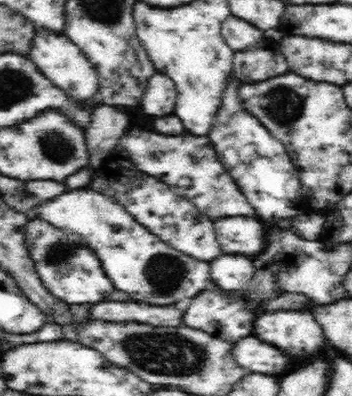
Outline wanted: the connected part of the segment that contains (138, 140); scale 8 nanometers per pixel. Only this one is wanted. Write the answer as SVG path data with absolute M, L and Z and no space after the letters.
M132 135L132 137L126 137L124 143L130 153L136 153L136 157L126 157L126 161L132 159L136 169L173 186L181 196L188 198L200 213L209 216L212 222L222 217L256 217L256 208L250 204L240 190L240 186L236 184L236 180L224 168L220 160L222 157L216 152L215 143L212 143L208 137L194 137L194 135L136 137Z

